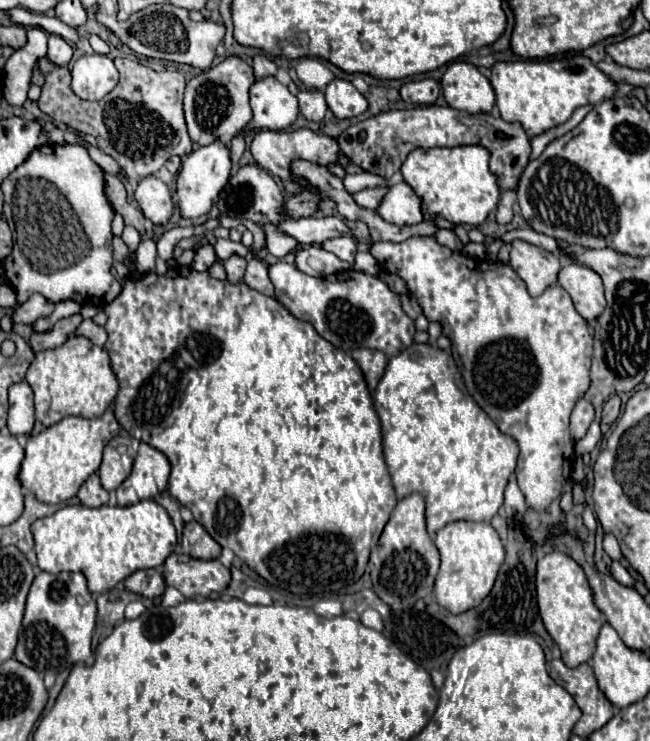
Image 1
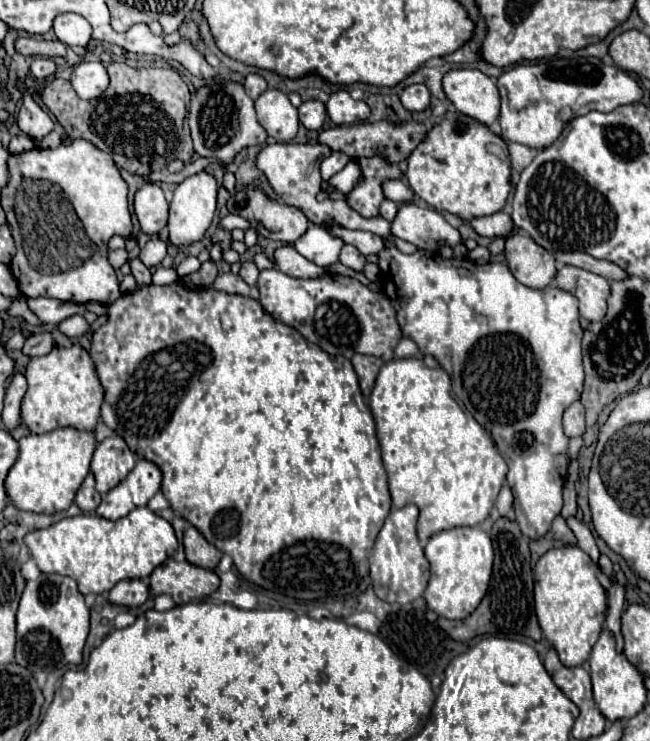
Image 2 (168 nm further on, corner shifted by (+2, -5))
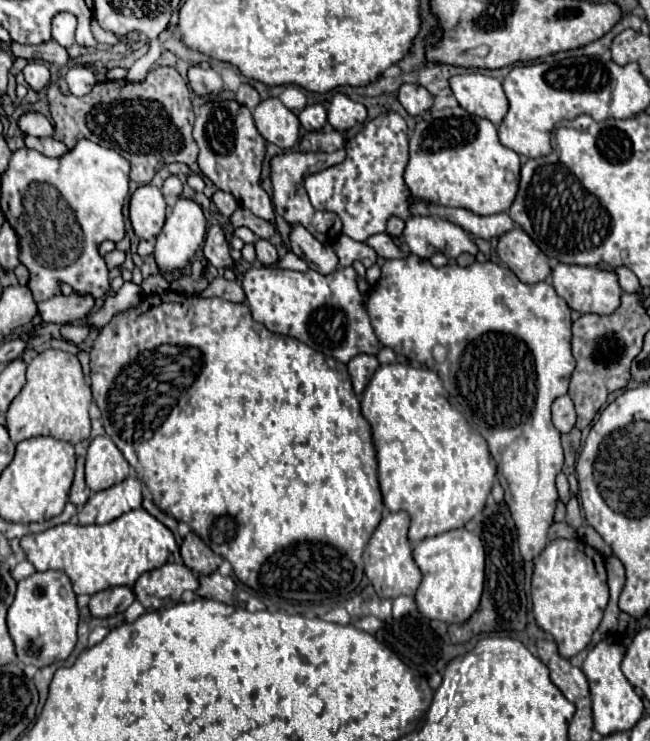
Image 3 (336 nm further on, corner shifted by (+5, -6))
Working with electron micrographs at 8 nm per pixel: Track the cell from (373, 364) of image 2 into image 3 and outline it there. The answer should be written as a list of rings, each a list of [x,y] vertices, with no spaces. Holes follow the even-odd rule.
[[[358,354],[348,362],[348,372],[350,372],[356,396],[360,396],[364,392],[366,384],[370,382],[370,378],[378,366],[380,366],[380,362],[376,360],[376,356],[368,356],[368,354]]]

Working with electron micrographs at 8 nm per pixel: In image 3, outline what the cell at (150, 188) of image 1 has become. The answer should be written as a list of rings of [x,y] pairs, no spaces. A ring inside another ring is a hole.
[[[152,184],[140,186],[130,200],[130,222],[138,238],[152,240],[164,226],[166,202],[160,188]]]

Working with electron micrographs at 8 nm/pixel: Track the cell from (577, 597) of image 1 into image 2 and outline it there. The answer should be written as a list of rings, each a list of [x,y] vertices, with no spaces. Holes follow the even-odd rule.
[[[579,547],[549,549],[535,565],[535,613],[545,639],[555,647],[565,667],[583,665],[601,633],[607,597],[597,581],[591,557]]]

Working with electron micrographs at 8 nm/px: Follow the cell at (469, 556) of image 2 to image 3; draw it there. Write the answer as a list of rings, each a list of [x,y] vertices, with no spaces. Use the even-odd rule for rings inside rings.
[[[466,528],[424,538],[414,546],[414,562],[424,576],[416,590],[416,604],[420,614],[430,620],[442,620],[446,624],[466,622],[478,608],[484,588],[482,540]]]

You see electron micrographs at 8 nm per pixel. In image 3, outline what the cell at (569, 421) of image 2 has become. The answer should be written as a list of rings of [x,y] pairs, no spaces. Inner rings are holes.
[[[564,394],[554,400],[552,404],[552,422],[560,432],[570,432],[576,422],[576,412],[572,400]]]

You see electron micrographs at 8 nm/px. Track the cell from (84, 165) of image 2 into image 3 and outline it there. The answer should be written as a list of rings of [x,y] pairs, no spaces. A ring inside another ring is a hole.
[[[90,140],[78,142],[76,148],[68,150],[60,158],[42,156],[36,150],[20,148],[12,154],[10,166],[2,176],[2,190],[18,190],[22,202],[20,230],[22,230],[22,254],[20,262],[30,270],[30,290],[38,302],[60,294],[58,282],[68,282],[74,290],[90,290],[94,298],[102,298],[108,290],[108,268],[104,258],[98,254],[98,246],[104,240],[124,238],[124,216],[122,206],[128,196],[128,172],[130,162],[116,150],[102,148]]]

